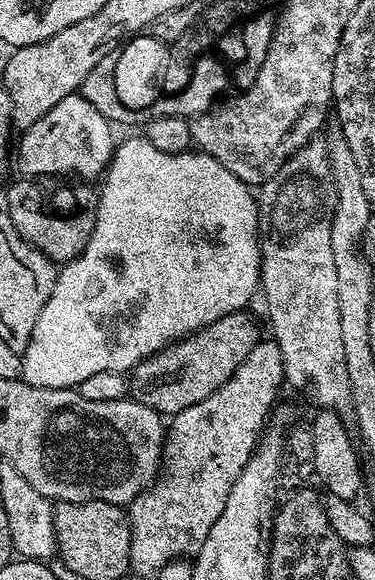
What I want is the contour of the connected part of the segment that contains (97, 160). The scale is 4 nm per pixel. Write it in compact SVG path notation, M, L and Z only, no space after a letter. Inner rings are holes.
M77 93L74 95L67 95L62 97L62 101L58 101L58 105L54 105L54 109L50 109L50 113L46 113L38 121L34 121L34 125L23 128L21 137L18 139L18 151L20 147L20 172L19 174L24 177L44 177L40 175L77 175L80 181L92 181L88 179L99 180L101 176L107 172L108 164L112 162L112 155L116 151L118 146L118 139L112 136L112 126L113 124L106 118L106 116L101 113L94 105L90 105L90 101L86 101L83 94Z

